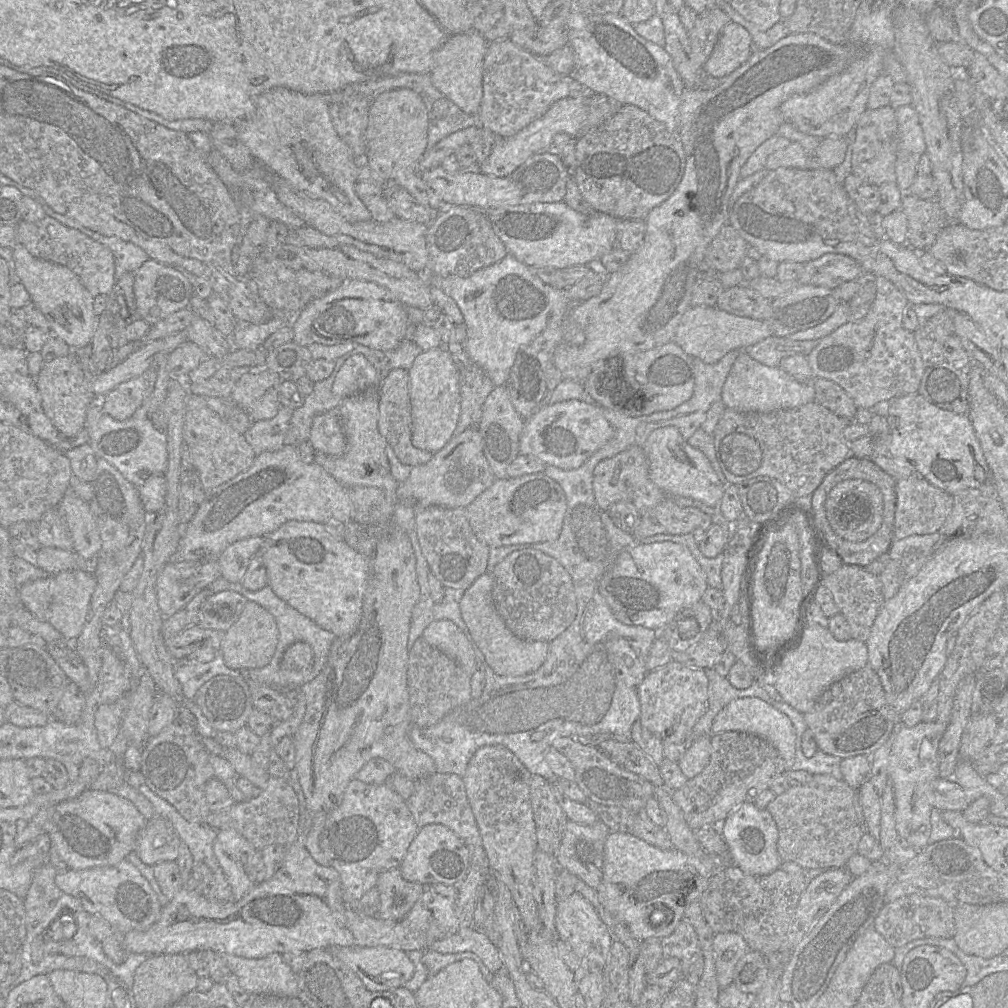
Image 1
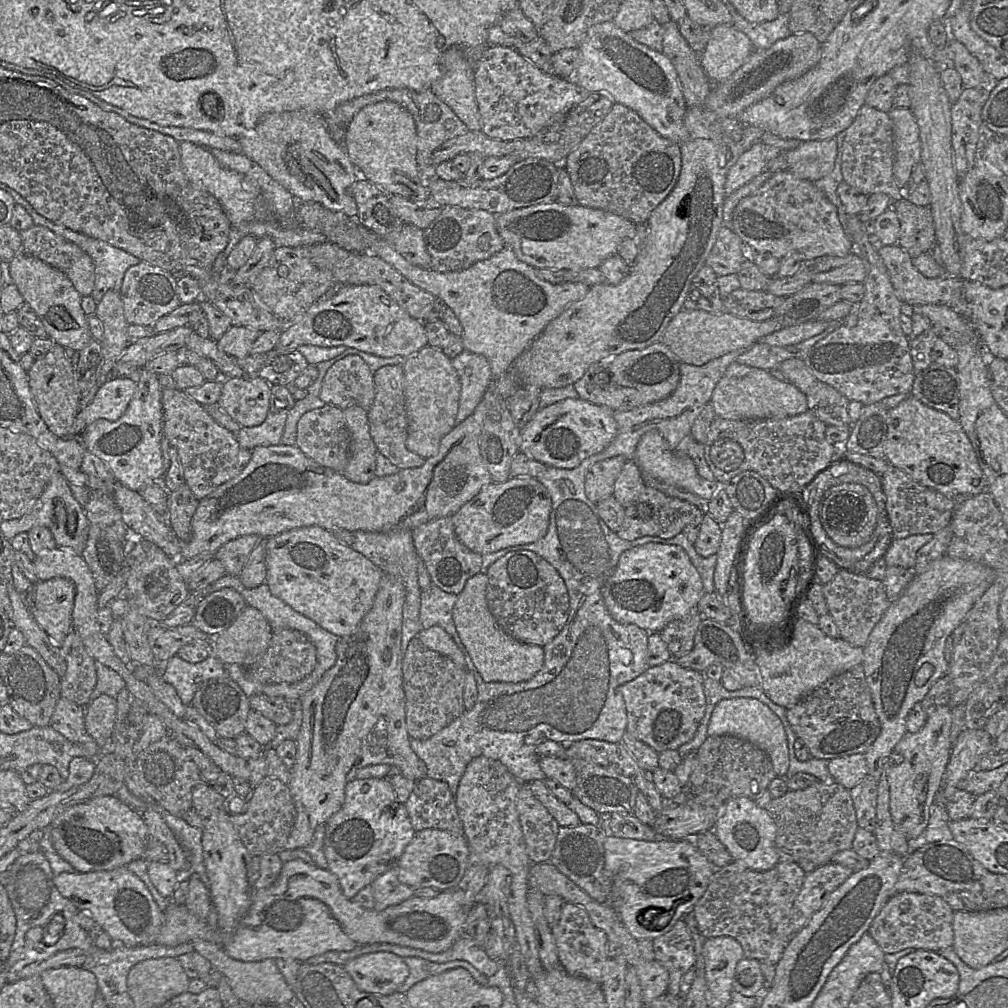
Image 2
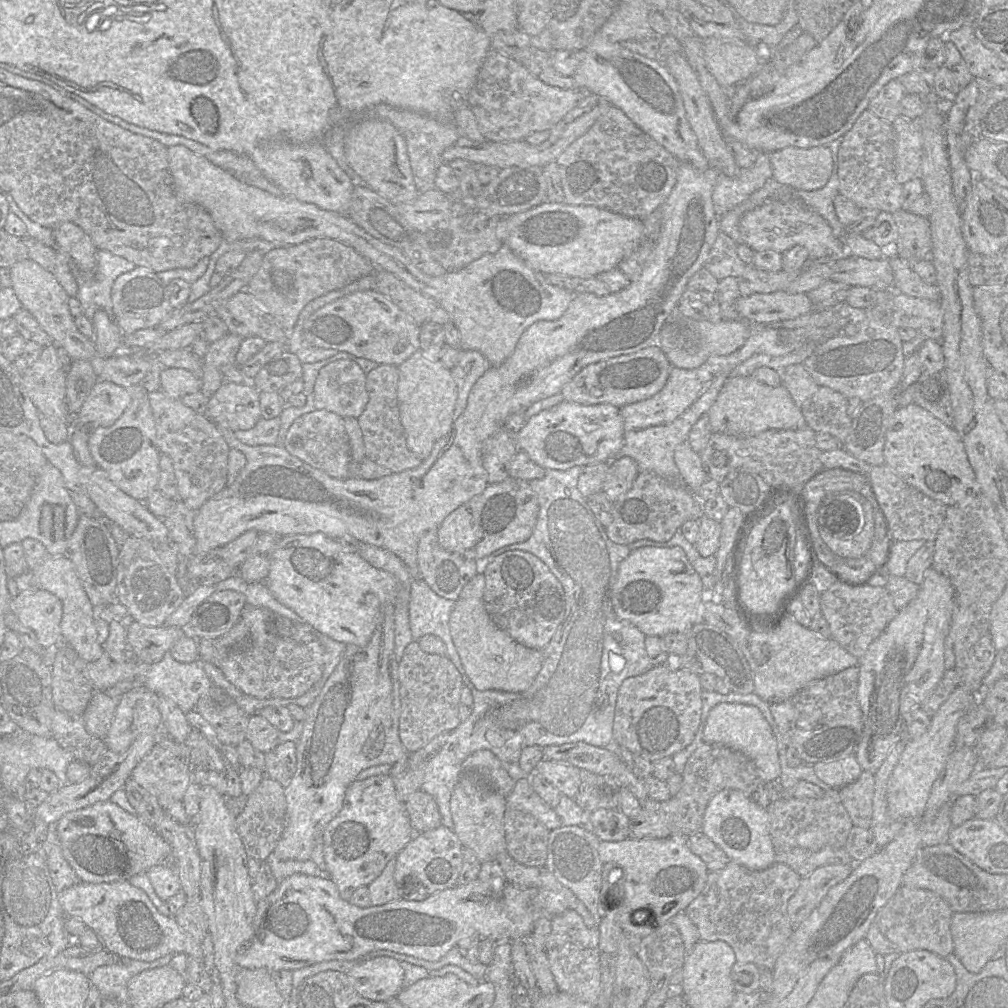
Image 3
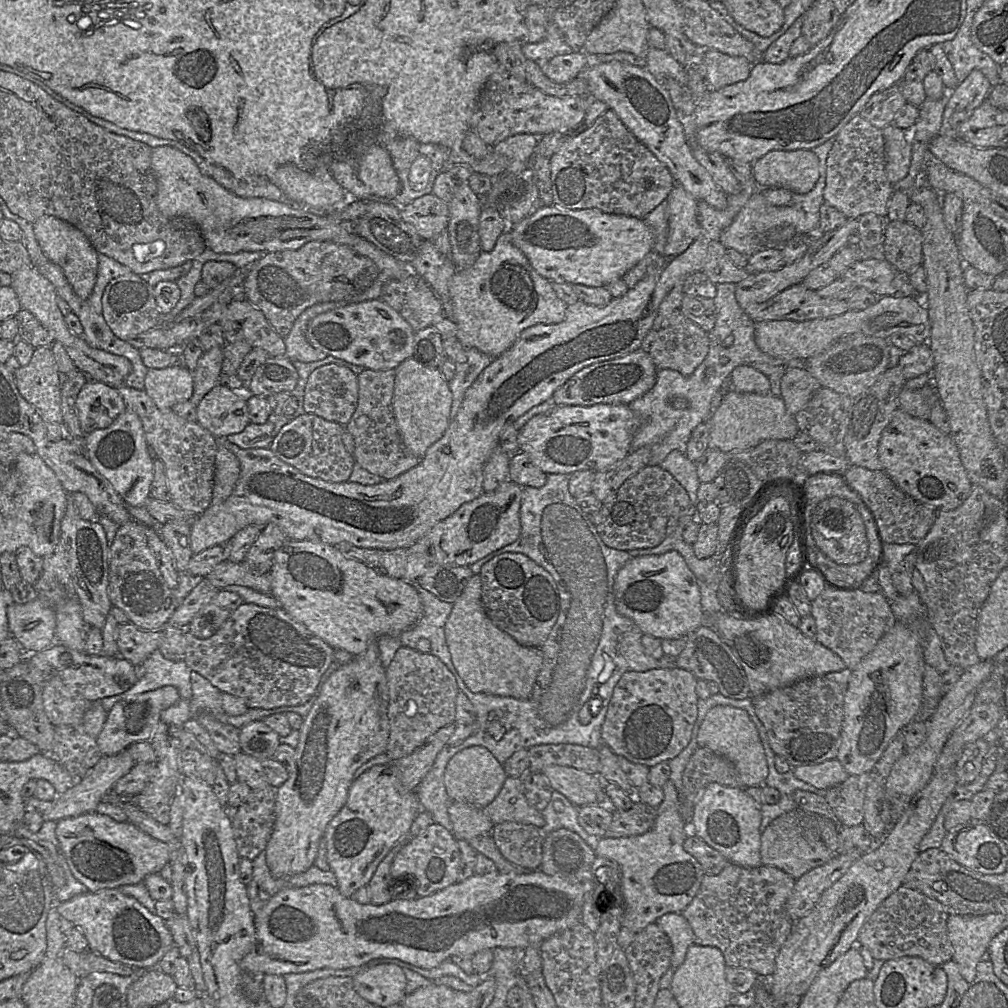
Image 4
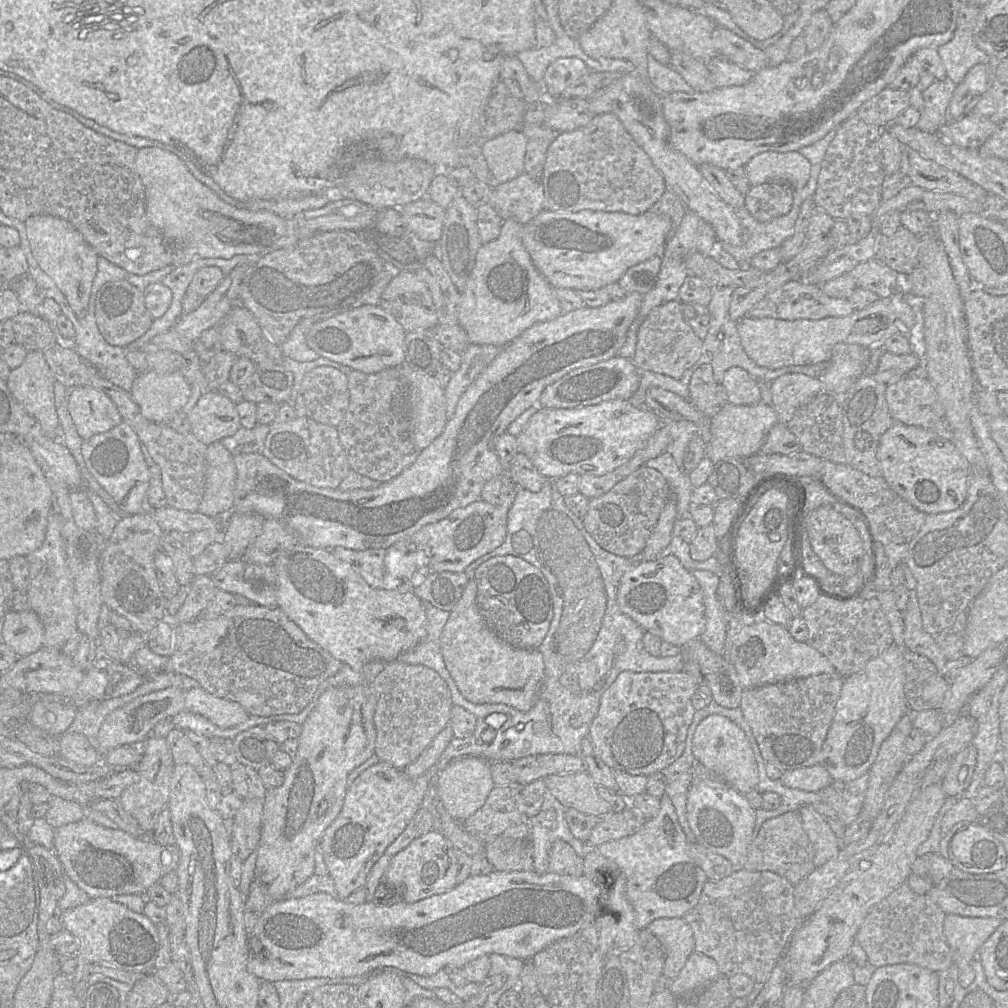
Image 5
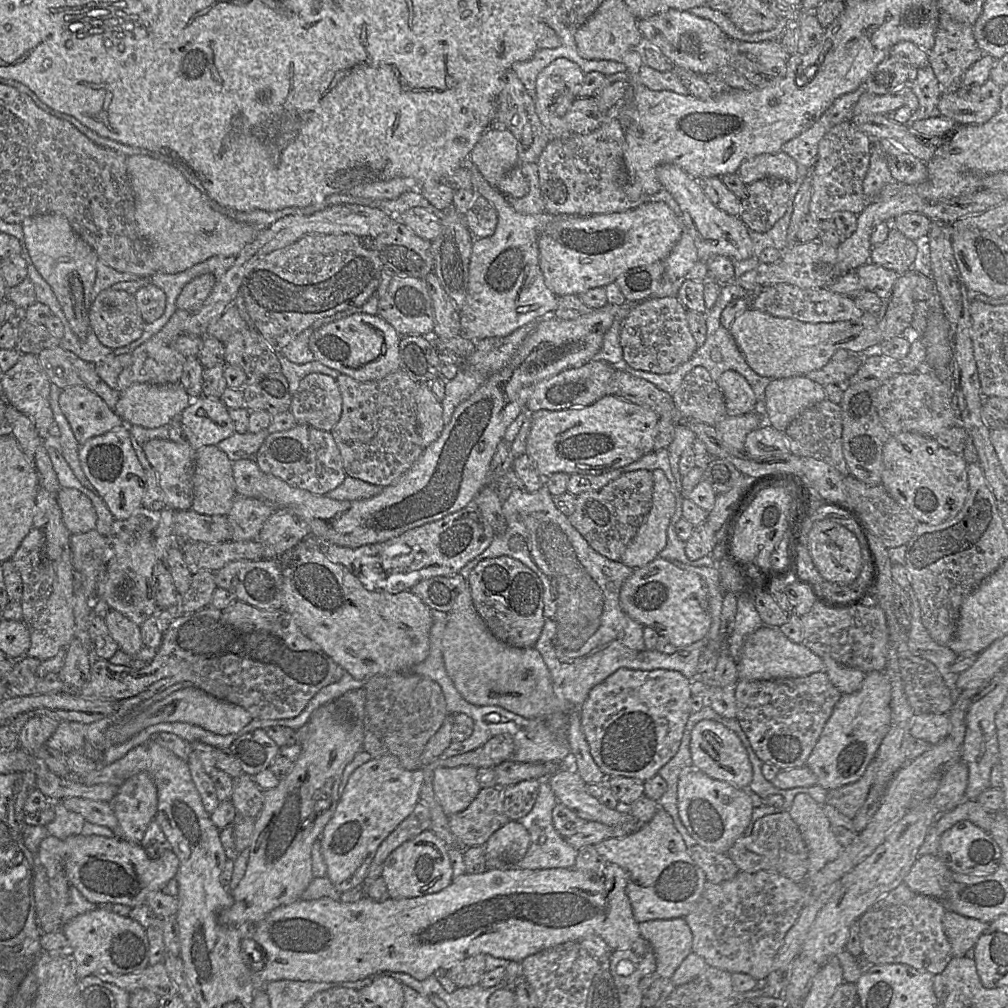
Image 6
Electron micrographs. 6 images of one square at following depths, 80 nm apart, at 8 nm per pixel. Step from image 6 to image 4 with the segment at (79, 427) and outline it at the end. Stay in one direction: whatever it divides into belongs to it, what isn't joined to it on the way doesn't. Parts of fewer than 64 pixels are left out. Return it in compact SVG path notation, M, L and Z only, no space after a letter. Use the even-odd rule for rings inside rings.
M92 380L83 386L78 394L76 407L84 434L108 428L127 410L117 388Z

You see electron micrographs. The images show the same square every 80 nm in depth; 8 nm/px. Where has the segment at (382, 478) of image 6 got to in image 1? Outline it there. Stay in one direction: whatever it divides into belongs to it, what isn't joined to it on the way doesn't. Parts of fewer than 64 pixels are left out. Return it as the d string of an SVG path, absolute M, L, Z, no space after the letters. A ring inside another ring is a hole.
M404 369L391 370L380 382L379 393L379 418L378 431L393 449L399 461L407 466L415 467L427 463L433 453L413 446L411 403L409 396L409 376Z

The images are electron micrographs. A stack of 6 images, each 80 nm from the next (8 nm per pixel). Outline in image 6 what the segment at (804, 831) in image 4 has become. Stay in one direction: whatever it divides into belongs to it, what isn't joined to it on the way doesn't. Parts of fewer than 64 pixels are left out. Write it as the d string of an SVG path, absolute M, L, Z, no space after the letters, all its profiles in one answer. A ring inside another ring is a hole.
M788 811L765 815L756 820L751 834L737 839L726 855L735 863L739 872L776 872L795 883L803 883L808 872L808 848L798 825Z

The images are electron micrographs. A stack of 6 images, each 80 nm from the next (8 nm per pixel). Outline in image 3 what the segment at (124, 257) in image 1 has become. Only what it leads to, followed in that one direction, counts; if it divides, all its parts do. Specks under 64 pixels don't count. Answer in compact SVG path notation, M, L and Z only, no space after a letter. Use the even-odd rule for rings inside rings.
M106 250L96 251L97 266L91 278L78 273L78 293L82 299L82 315L92 319L99 309L111 311L111 290L115 280L136 265Z

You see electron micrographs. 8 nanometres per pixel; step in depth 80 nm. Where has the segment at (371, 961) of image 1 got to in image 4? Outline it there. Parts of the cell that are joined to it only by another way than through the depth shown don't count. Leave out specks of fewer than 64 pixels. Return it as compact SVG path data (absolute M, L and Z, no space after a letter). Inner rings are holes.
M386 962L373 963L352 978L358 994L368 1002L387 1007L402 1003L406 995L404 968Z

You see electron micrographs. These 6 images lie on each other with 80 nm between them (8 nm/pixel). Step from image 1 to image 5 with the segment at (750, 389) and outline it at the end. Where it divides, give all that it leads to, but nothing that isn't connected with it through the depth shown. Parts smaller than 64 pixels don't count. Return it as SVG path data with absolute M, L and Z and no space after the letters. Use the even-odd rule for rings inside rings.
M727 402L710 421L711 439L706 445L705 457L716 463L728 457L746 459L755 455L764 445L769 430L777 423L777 413L771 404L733 405Z

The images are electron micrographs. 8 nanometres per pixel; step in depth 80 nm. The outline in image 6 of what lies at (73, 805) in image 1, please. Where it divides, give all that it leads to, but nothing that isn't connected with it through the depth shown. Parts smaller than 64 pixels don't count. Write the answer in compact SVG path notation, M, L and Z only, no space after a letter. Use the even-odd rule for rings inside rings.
M81 834L70 836L63 840L64 843L64 869L67 880L84 898L93 904L121 904L130 908L145 904L148 896L156 891L161 891L164 885L175 878L179 861L175 853L165 850L156 858L149 858L140 844L130 843L113 836L84 836Z

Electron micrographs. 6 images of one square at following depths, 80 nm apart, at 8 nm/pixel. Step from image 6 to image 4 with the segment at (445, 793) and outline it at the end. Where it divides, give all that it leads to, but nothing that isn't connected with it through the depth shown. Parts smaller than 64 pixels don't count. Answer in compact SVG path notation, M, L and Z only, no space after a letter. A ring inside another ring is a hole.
M472 746L450 759L444 773L444 784L451 801L485 808L496 798L507 778L503 764L487 748Z

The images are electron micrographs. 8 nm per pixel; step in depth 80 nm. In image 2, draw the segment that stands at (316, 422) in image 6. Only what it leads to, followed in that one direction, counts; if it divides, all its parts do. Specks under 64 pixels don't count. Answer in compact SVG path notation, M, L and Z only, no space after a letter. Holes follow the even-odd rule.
M359 355L337 360L324 376L320 399L342 410L351 406L369 410L375 399L373 372Z

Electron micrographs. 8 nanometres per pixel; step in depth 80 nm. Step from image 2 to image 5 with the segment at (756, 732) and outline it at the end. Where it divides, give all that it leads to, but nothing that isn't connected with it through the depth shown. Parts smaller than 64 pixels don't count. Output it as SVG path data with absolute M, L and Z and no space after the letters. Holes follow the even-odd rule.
M712 714L698 724L692 752L696 761L715 771L723 781L742 794L754 790L759 782L757 762L745 733L725 716Z

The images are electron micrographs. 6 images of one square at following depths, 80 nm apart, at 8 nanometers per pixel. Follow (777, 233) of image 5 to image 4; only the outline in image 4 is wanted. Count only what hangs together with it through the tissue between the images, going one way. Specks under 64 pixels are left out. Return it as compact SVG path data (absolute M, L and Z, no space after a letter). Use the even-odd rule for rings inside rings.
M826 175L819 176L815 186L809 192L793 192L791 205L769 206L766 204L762 188L756 190L736 214L731 224L725 228L720 236L720 242L728 249L735 249L738 252L750 257L754 253L769 247L778 247L779 244L771 244L768 233L788 226L795 229L796 234L818 235L819 211L824 203L823 190L825 187Z

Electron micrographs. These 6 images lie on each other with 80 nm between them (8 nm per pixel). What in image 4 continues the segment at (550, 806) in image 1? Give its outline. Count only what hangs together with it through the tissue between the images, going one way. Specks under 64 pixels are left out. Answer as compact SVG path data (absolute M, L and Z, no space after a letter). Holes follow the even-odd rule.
M508 821L495 825L491 835L506 860L529 871L540 868L546 838L542 828Z

